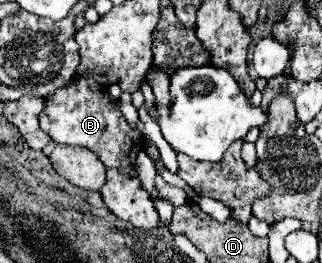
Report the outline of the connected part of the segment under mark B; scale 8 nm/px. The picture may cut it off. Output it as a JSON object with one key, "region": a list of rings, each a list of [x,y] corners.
{"region":[[[75,78],[67,86],[47,96],[45,110],[39,114],[41,128],[59,144],[83,146],[99,156],[107,168],[129,168],[135,164],[137,154],[143,150],[143,134],[123,118],[117,100],[109,96],[107,88],[93,78]]]}

